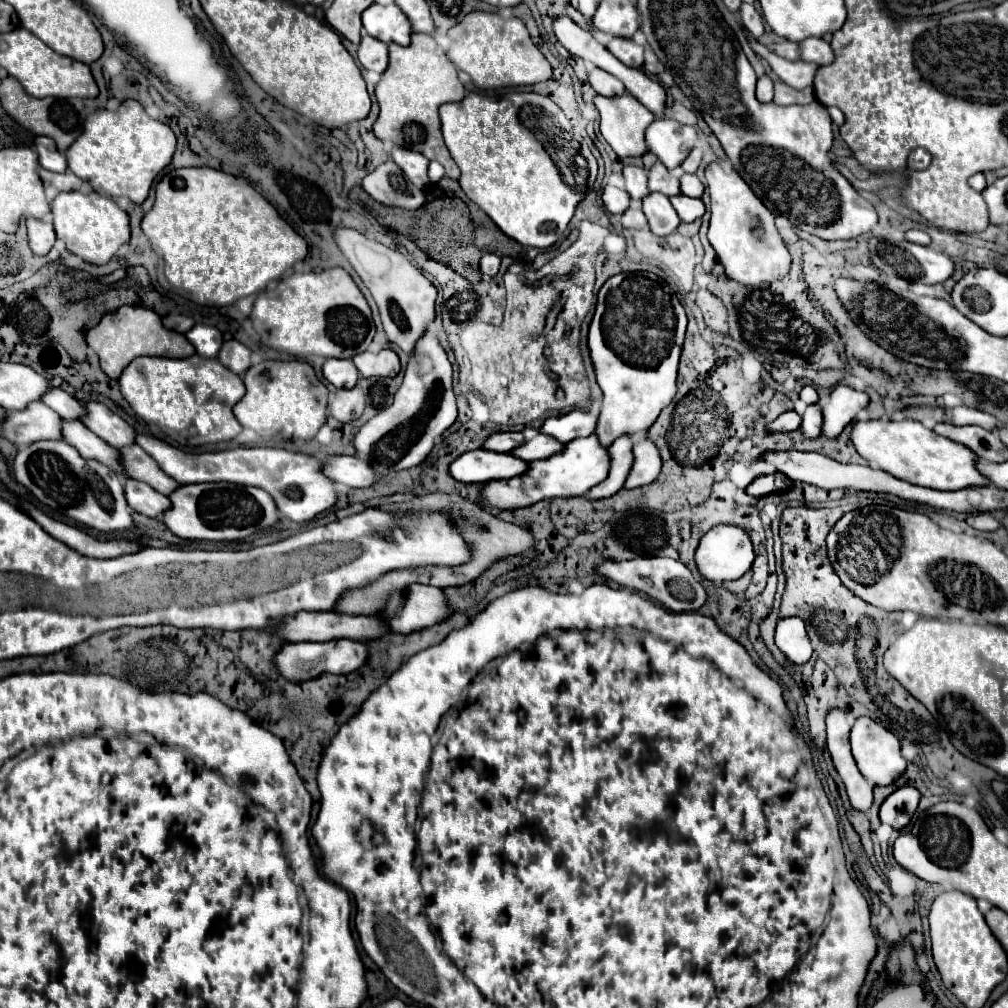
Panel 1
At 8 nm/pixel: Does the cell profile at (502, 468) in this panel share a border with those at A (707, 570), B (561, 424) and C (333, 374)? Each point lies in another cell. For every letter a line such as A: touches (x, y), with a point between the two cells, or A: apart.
A: apart
B: apart
C: apart

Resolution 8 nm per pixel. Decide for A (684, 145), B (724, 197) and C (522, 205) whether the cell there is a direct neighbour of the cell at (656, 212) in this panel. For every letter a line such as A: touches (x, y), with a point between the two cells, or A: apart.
A: apart
B: apart
C: apart

